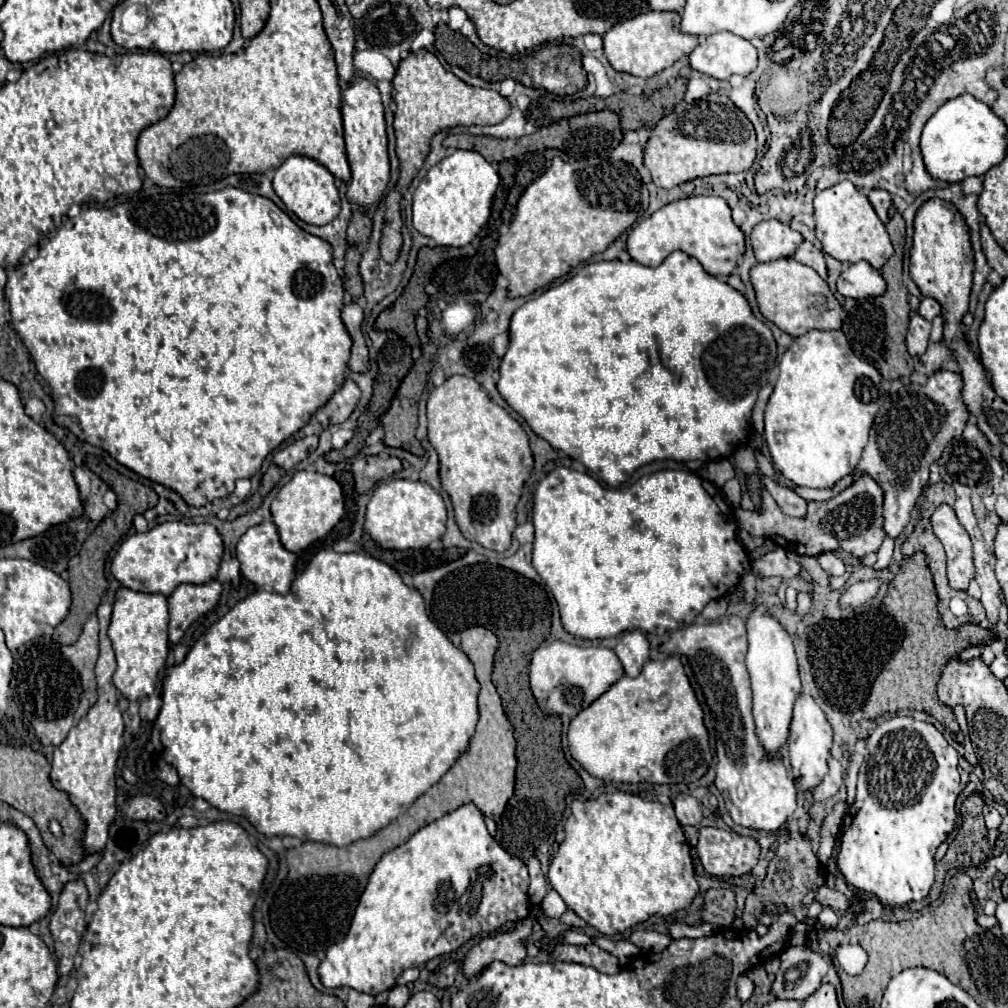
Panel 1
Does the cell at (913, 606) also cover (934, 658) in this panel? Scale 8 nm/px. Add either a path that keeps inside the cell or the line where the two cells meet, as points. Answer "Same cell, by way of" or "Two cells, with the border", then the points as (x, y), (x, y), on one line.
Same cell, by way of (928, 628)

